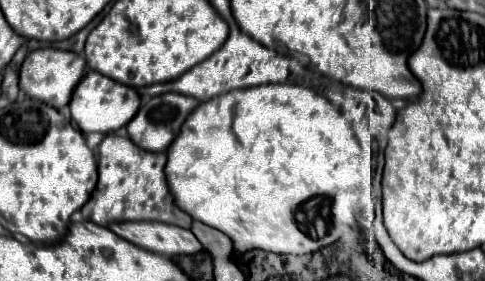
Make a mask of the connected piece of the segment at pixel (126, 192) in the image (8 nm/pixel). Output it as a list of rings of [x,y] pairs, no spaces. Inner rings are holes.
[[[110,132],[98,146],[98,184],[90,200],[82,206],[82,216],[100,226],[110,226],[110,222],[166,222],[172,226],[190,228],[192,218],[182,212],[168,192],[164,178],[166,154],[154,154],[142,150],[130,142],[122,132]]]

